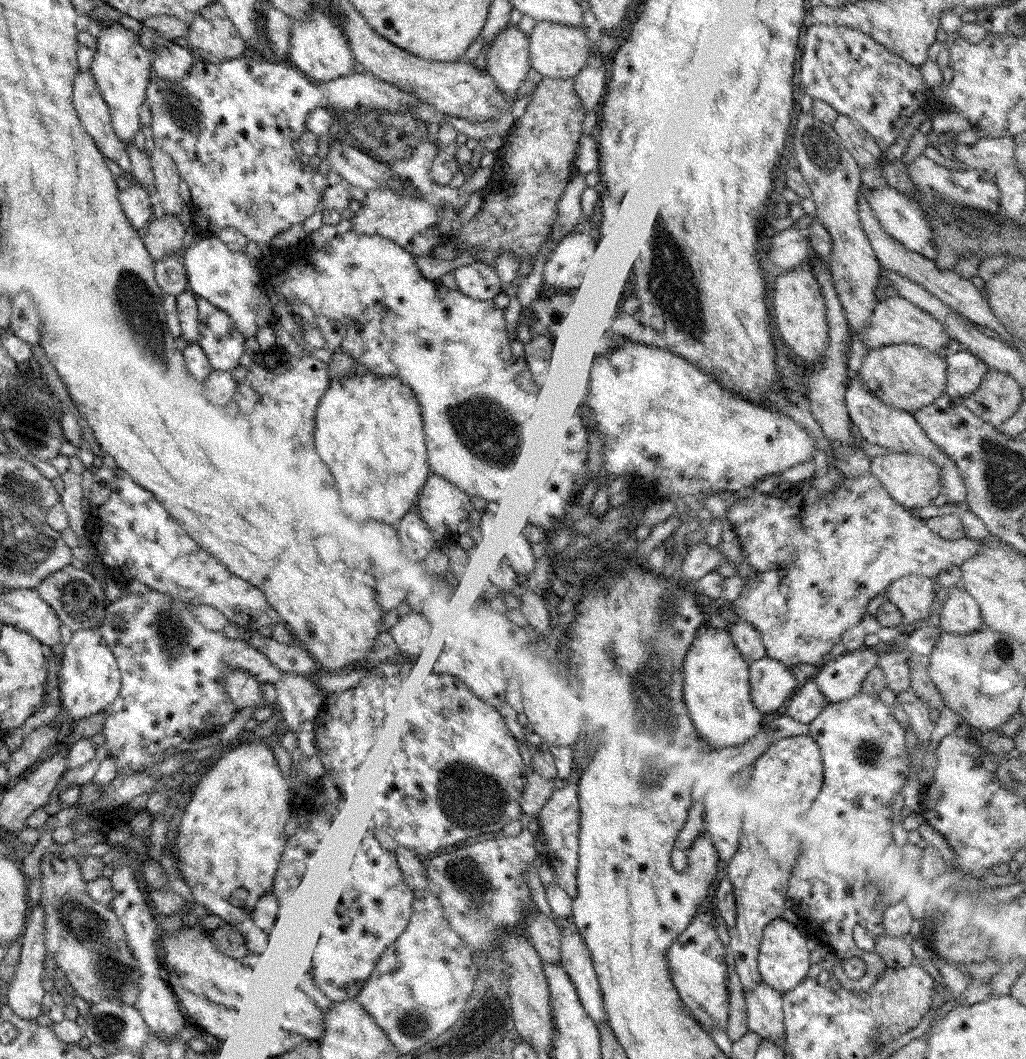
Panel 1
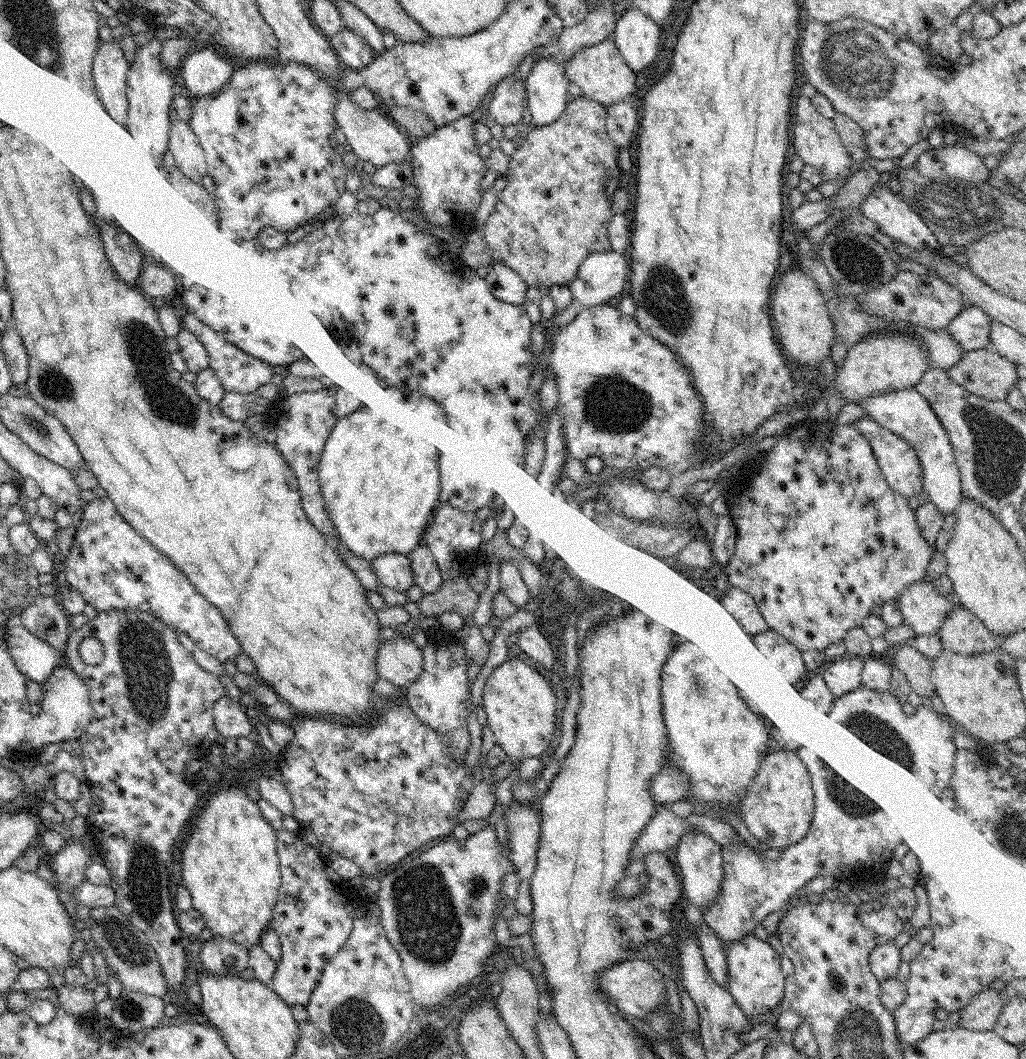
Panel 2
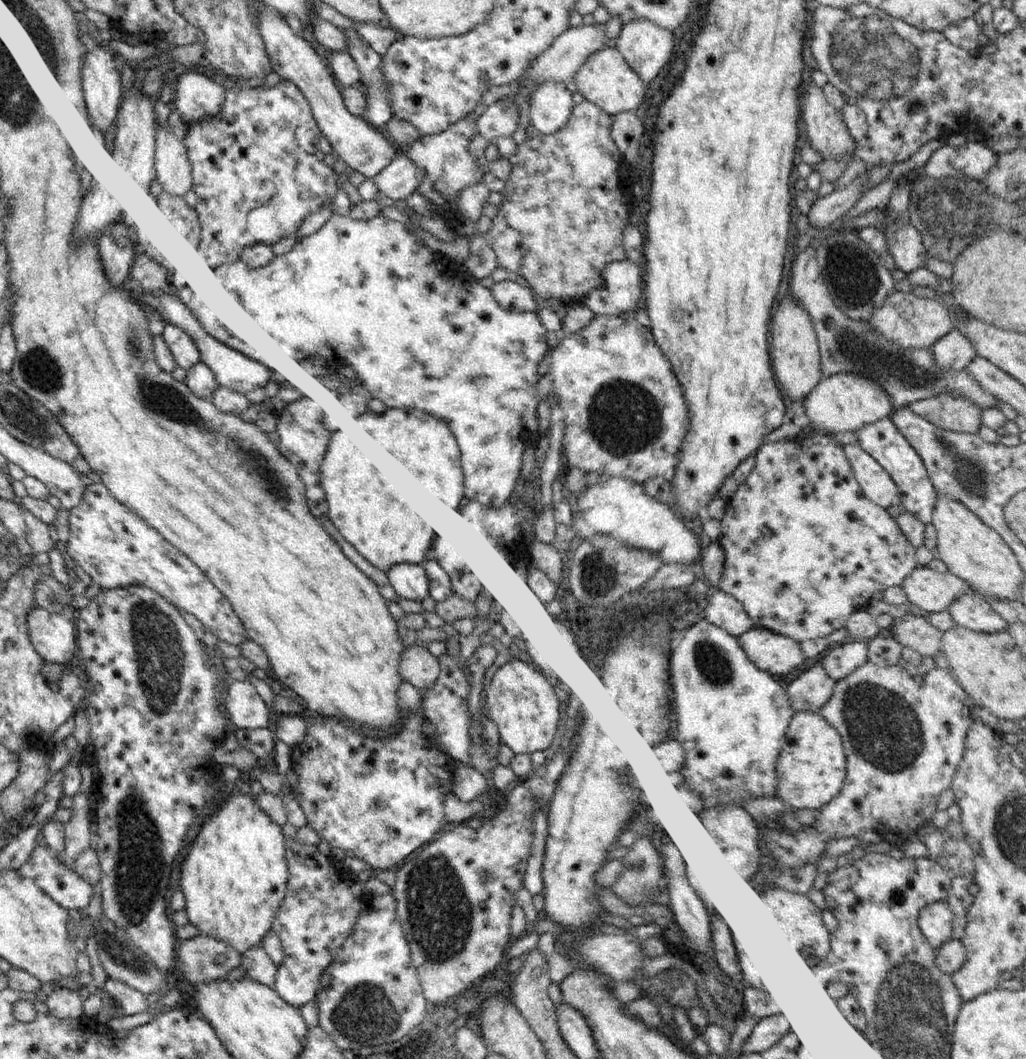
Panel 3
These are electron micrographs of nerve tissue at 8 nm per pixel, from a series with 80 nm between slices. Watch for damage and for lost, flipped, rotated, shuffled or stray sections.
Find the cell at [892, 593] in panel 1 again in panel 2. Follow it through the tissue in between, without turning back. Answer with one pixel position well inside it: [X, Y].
[920, 605]

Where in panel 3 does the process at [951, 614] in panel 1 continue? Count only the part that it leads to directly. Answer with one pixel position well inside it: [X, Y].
[972, 611]

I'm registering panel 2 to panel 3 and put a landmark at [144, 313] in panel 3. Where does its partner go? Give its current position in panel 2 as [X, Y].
[154, 322]

